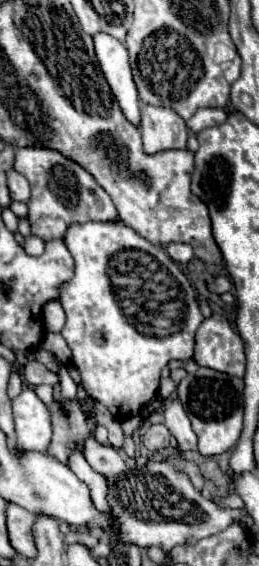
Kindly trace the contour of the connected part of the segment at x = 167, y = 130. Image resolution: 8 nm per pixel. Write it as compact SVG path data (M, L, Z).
M142 104L142 120L140 132L144 150L148 154L156 154L162 150L186 148L188 128L182 116L178 116L172 108L154 108L150 104Z

